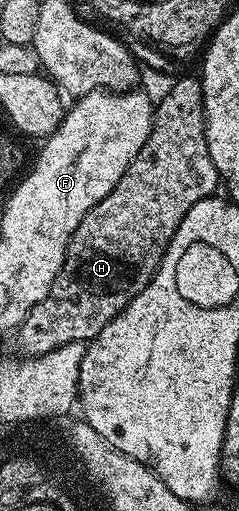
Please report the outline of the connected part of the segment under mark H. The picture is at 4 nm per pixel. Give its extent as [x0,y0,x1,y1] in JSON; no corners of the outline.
[17,76,221,357]

